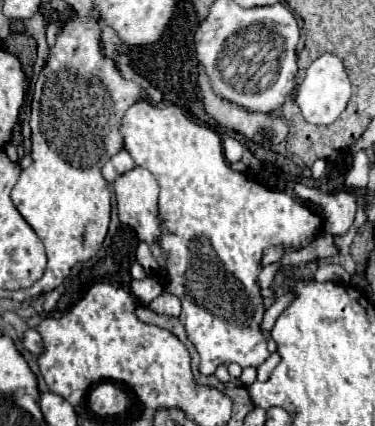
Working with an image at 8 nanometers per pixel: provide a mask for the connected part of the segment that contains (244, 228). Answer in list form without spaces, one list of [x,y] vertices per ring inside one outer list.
[[[137,102],[125,112],[119,130],[123,148],[131,154],[137,166],[147,168],[157,178],[161,188],[157,208],[161,220],[159,246],[165,256],[163,270],[169,278],[169,282],[163,284],[163,290],[181,300],[183,310],[179,320],[199,352],[199,372],[211,376],[219,364],[229,366],[231,362],[237,362],[241,368],[257,368],[269,358],[267,338],[261,332],[265,308],[261,288],[257,286],[263,250],[271,246],[281,246],[285,250],[301,250],[309,246],[319,234],[321,218],[287,192],[269,190],[247,174],[233,170],[223,156],[221,138],[213,130],[187,120],[179,106],[169,104],[159,108],[147,102]]]

